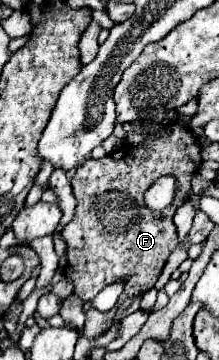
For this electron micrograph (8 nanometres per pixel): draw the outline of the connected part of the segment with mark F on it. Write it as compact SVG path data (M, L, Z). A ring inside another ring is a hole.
M140 121L138 123L138 133L144 135L144 141L138 147L126 147L126 149L118 149L114 153L104 155L102 159L86 159L72 177L72 191L76 197L76 213L72 217L72 221L68 225L64 225L64 229L60 231L60 237L66 241L68 245L68 265L66 265L66 277L74 283L74 293L82 299L82 301L92 301L104 287L124 279L124 291L120 295L120 303L128 297L134 295L142 295L148 289L152 289L162 273L164 263L168 261L170 253L176 249L178 245L178 235L176 235L176 225L174 225L174 213L176 209L186 201L186 197L190 195L190 187L192 187L192 179L196 175L196 171L201 166L200 139L186 129L184 125L180 125L178 121L168 125L160 125L160 129L156 133L150 133L148 127L152 123L148 121ZM160 175L174 175L180 181L180 189L176 195L176 201L164 209L162 213L158 211L146 211L144 207L144 191L148 189L148 185L158 179Z

